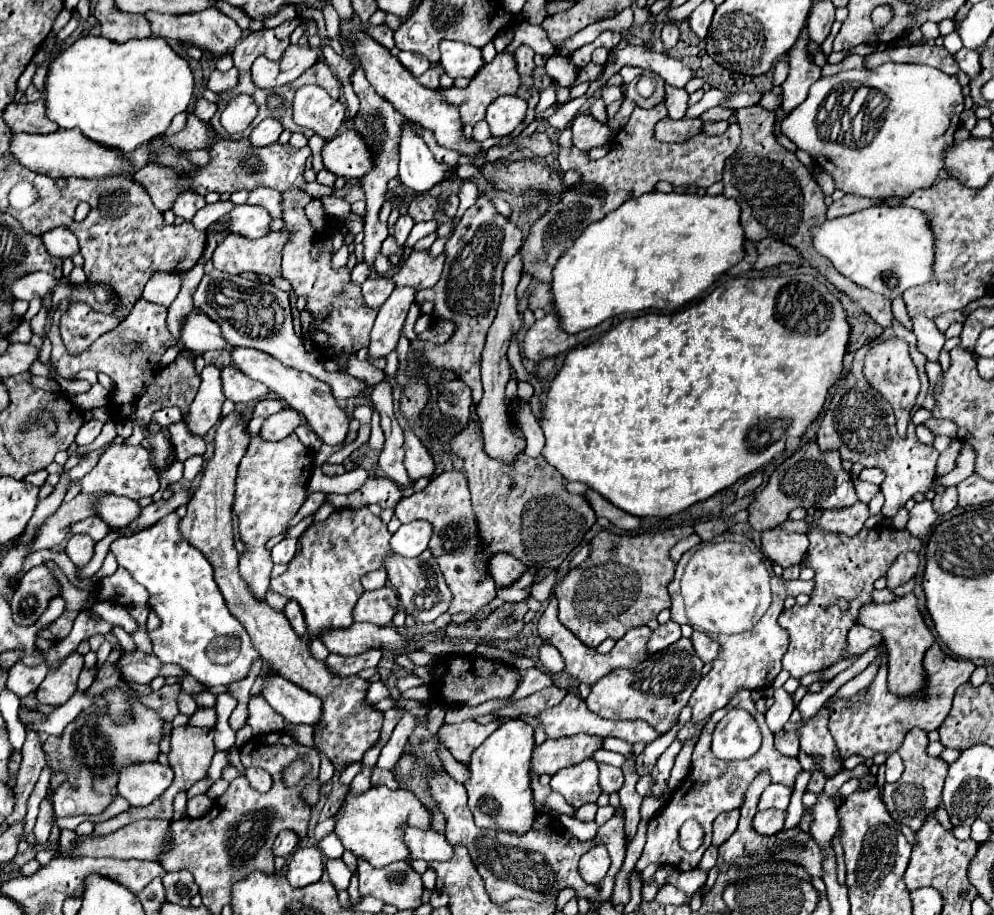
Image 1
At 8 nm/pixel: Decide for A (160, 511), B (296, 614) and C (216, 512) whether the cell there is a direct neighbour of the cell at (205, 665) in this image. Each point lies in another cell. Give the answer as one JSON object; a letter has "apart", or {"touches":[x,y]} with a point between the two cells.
{"A":{"touches":[149,526]},"B":"apart","C":{"touches":[219,588]}}

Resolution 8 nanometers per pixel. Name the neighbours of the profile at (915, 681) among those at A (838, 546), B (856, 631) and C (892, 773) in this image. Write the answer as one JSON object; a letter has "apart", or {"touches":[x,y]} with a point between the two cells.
{"A":{"touches":[859,609]},"B":{"touches":[923,675]},"C":"apart"}

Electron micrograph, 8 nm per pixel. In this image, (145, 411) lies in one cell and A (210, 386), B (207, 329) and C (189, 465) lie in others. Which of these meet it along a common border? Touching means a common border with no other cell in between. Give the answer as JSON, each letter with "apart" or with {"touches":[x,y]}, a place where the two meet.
{"A":{"touches":[195,394]},"B":{"touches":[186,351]},"C":"apart"}

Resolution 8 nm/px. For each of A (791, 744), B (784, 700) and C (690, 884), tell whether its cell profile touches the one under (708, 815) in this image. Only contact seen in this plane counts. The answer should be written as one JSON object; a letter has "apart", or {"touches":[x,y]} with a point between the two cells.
{"A":{"touches":[780,751]},"B":{"touches":[768,725]},"C":{"touches":[686,870]}}

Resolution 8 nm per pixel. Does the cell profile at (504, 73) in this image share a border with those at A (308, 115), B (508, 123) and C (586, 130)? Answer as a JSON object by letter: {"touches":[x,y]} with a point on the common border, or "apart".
{"A":"apart","B":{"touches":[495,99]},"C":"apart"}

